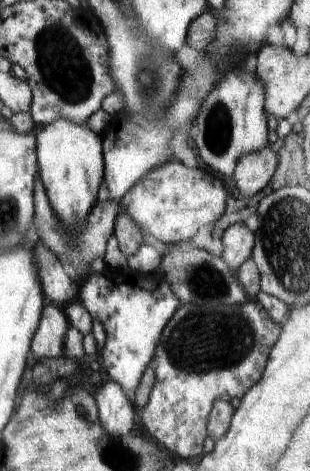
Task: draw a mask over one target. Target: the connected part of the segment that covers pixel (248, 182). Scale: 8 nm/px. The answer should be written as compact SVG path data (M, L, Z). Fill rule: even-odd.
M271 144L250 154L242 154L233 172L236 187L245 198L250 198L261 192L270 182L279 163L277 152Z

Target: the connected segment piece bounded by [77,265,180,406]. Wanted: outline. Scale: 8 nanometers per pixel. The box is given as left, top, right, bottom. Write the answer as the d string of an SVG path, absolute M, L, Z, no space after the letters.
M106 265L101 273L90 269L78 288L77 302L89 310L90 316L102 324L106 333L104 348L98 357L105 379L116 382L134 406L140 378L145 368L154 363L160 334L180 302L161 274L138 273L130 268L114 269Z

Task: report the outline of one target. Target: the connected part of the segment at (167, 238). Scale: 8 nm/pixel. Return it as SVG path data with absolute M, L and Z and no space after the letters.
M166 161L153 168L131 188L127 213L142 230L146 228L161 244L190 240L200 226L216 222L226 206L228 192L223 182L207 169L188 168L181 162Z

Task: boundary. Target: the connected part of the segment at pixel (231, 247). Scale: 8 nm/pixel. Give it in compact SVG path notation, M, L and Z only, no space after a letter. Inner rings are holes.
M235 223L224 231L221 240L224 245L221 258L232 272L236 272L245 260L251 258L254 233L244 223Z

